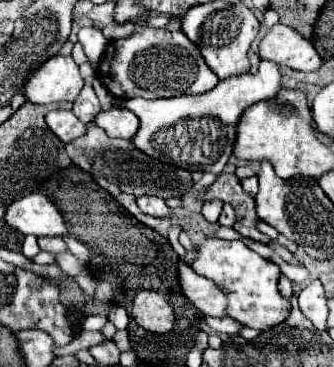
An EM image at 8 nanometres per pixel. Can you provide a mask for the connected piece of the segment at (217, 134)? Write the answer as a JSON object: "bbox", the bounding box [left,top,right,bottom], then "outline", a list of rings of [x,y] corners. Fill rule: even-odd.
{"bbox":[112,60,282,174],"outline":[[[260,60],[256,74],[242,74],[238,78],[220,80],[216,88],[200,96],[178,96],[178,98],[160,98],[160,100],[146,100],[146,98],[128,98],[128,100],[112,100],[114,106],[124,106],[132,110],[138,120],[140,128],[132,138],[132,144],[148,154],[154,160],[164,164],[174,164],[186,168],[188,172],[214,172],[220,174],[224,164],[228,162],[236,126],[242,110],[248,106],[274,98],[282,88],[282,74],[278,66],[270,60]]]}

